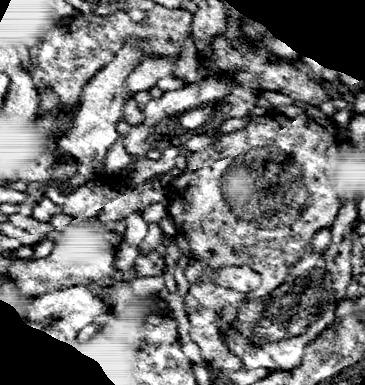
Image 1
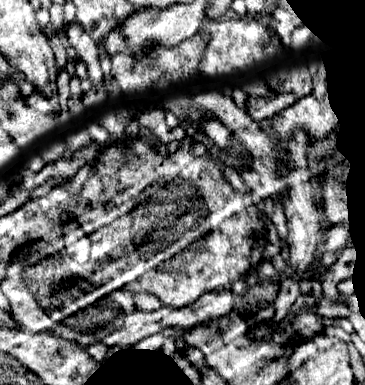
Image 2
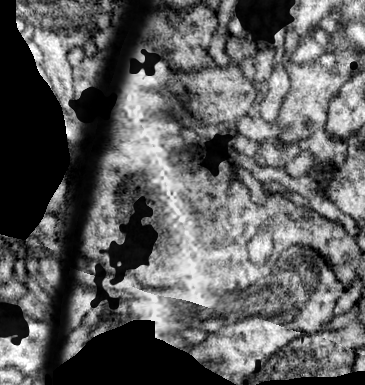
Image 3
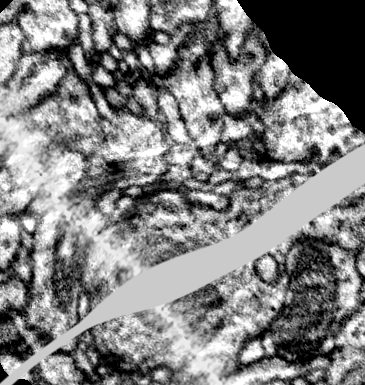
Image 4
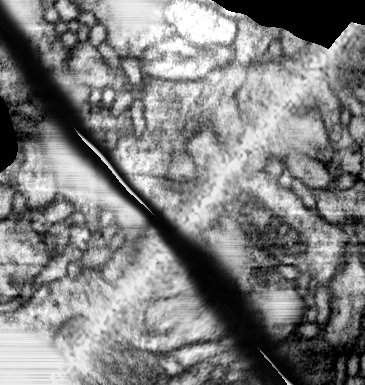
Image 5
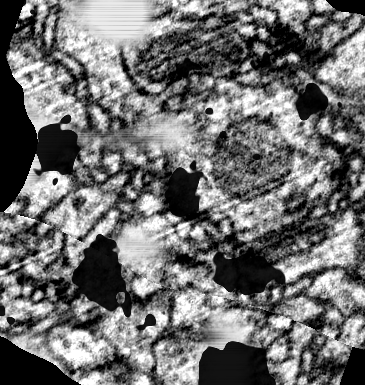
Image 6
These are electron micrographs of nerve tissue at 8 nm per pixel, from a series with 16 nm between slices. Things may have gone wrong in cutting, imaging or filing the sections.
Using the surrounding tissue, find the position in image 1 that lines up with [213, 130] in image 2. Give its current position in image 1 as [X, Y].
[188, 122]

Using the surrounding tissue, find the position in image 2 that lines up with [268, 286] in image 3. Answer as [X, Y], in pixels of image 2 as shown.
[73, 284]

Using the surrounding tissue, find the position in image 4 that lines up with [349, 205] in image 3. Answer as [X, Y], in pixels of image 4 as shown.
[289, 153]

